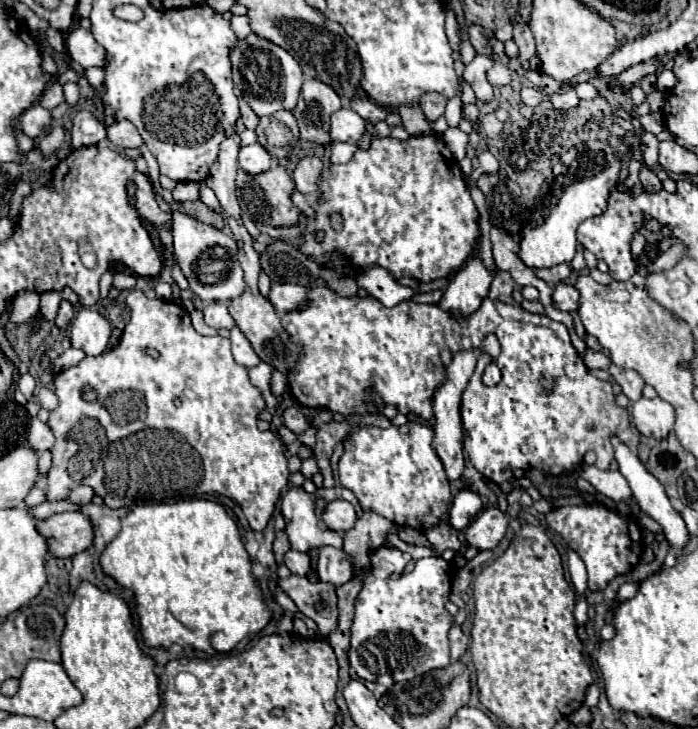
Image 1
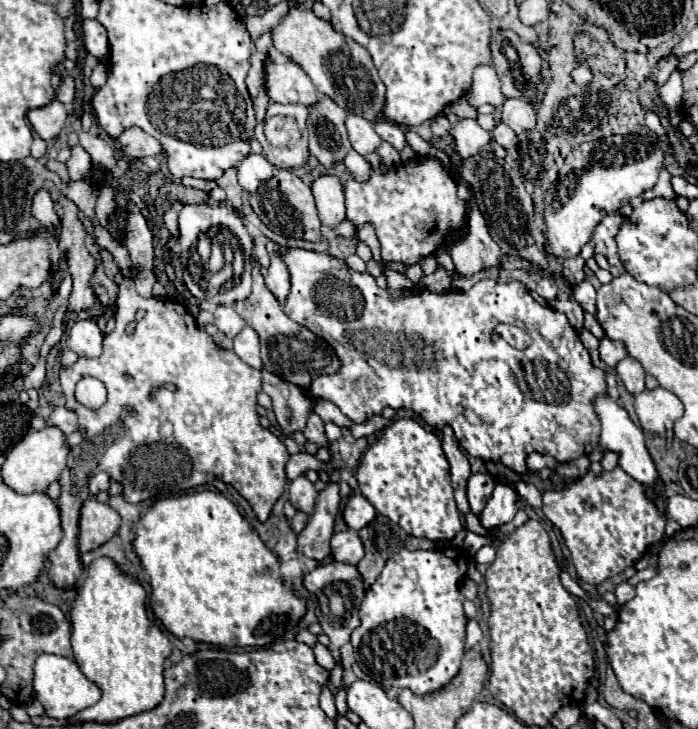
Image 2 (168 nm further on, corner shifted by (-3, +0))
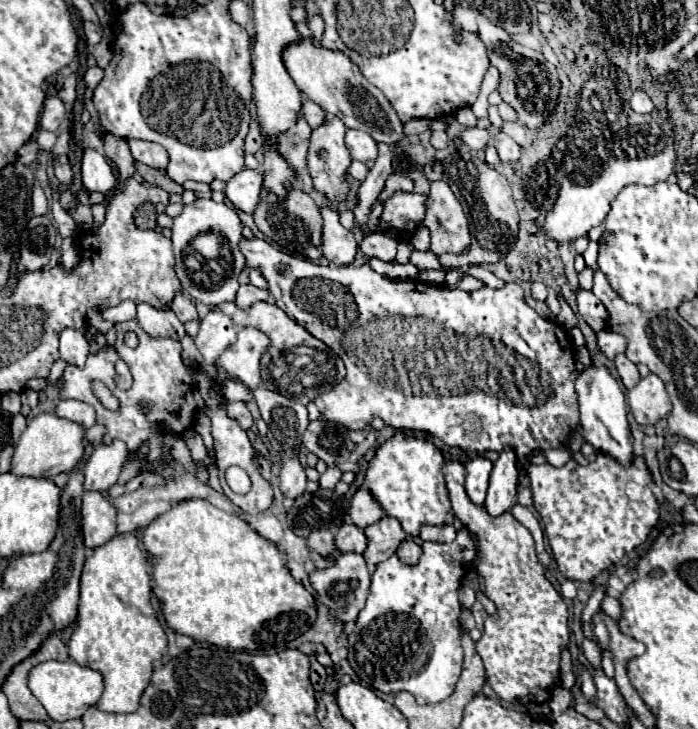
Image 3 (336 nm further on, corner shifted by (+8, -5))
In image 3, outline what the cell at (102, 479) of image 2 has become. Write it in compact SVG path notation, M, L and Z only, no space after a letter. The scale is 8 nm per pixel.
M123 440L101 444L85 462L85 490L105 492L117 484L121 468L129 460L129 448Z

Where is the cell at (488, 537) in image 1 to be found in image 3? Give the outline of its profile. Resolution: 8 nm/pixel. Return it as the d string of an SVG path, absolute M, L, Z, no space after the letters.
M505 448L499 454L489 480L485 508L491 516L499 516L513 508L513 504L517 502L517 482L519 482L519 470L515 450Z

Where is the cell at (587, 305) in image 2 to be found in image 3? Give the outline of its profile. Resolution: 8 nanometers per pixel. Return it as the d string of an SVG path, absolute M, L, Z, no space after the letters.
M579 290L577 292L577 306L579 306L579 314L583 316L583 320L593 328L593 330L605 330L607 322L609 322L609 312L603 306L603 302L589 290Z

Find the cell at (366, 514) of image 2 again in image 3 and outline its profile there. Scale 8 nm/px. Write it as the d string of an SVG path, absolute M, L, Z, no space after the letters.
M361 488L355 492L355 496L351 500L349 516L351 516L353 524L357 524L359 528L367 528L367 526L375 524L377 520L381 520L385 516L385 512L383 512L381 504L373 498L373 494L367 488Z

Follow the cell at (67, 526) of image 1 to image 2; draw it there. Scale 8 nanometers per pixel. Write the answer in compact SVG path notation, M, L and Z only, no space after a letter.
M94 499L84 501L78 521L78 549L80 553L98 549L102 543L112 539L118 531L120 515L106 503Z

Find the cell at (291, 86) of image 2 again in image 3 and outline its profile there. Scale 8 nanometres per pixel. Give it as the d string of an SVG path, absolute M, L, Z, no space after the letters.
M305 98L305 108L303 108L303 112L305 112L305 120L309 122L311 128L321 126L321 124L325 122L325 118L327 118L327 114L325 114L315 102L311 102L309 98Z

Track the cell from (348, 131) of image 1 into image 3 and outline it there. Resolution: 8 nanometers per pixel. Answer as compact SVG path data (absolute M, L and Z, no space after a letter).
M347 130L345 144L347 144L353 160L367 162L367 160L377 158L377 142L363 130Z

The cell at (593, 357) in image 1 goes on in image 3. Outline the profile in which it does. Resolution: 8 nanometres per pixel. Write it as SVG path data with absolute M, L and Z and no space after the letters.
M601 330L597 332L597 344L607 358L615 358L619 352L625 352L627 338L611 330Z

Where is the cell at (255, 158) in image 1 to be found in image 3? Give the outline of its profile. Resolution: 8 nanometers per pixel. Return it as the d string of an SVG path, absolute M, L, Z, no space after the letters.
M241 170L237 172L225 186L225 196L237 210L253 214L259 204L261 194L261 174L257 170Z

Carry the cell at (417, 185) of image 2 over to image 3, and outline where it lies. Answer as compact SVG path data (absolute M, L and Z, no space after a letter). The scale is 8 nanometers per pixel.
M395 192L387 202L381 214L381 226L391 228L399 234L399 238L409 238L411 232L417 230L419 222L425 216L425 200L427 196Z

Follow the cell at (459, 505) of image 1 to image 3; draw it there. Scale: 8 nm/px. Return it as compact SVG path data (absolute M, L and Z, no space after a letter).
M475 456L467 462L467 480L465 480L465 490L469 498L475 504L485 502L487 486L489 486L489 474L493 470L493 462L485 456Z

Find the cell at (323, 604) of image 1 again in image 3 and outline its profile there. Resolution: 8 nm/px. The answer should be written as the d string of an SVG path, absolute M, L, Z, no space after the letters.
M345 552L335 560L331 568L315 570L311 574L311 586L317 592L317 600L321 600L329 608L329 612L343 624L357 620L359 610L365 606L369 584L371 584L371 568L367 566L363 554L357 552Z

